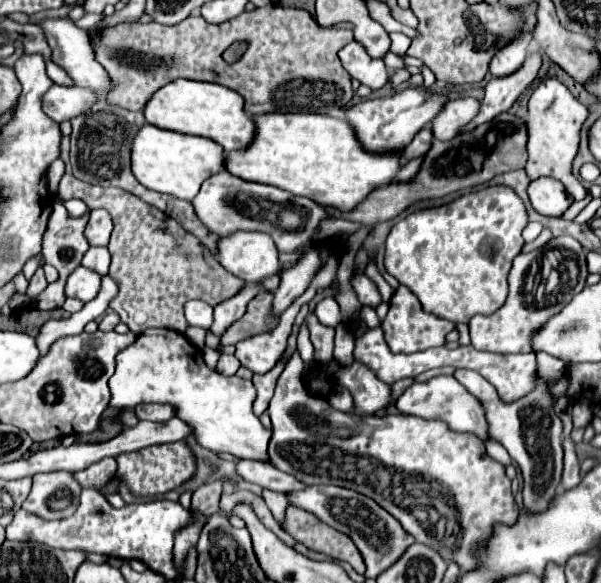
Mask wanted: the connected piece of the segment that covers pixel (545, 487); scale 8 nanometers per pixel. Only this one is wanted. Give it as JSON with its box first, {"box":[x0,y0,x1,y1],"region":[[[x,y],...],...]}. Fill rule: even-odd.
{"box":[454,368,562,514],"region":[[[460,368],[454,374],[458,374],[456,380],[484,404],[490,424],[490,436],[500,442],[508,450],[512,462],[518,464],[524,478],[522,496],[526,512],[538,514],[546,510],[556,496],[556,486],[560,484],[562,476],[562,422],[554,412],[548,382],[536,372],[536,386],[530,394],[524,394],[516,402],[502,402],[494,386],[486,382],[478,372]]]}

